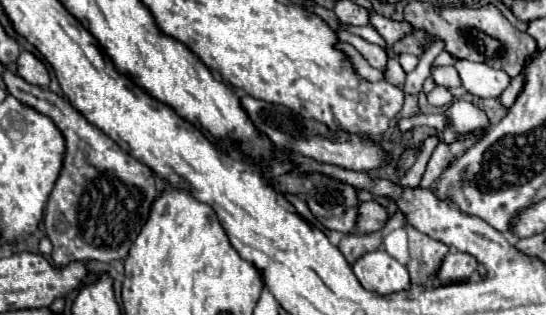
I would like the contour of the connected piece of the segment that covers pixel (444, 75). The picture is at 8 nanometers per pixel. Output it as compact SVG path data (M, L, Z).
M441 66L441 68L435 68L431 76L433 76L433 80L435 80L437 84L447 86L447 88L455 88L455 86L461 84L455 66Z

